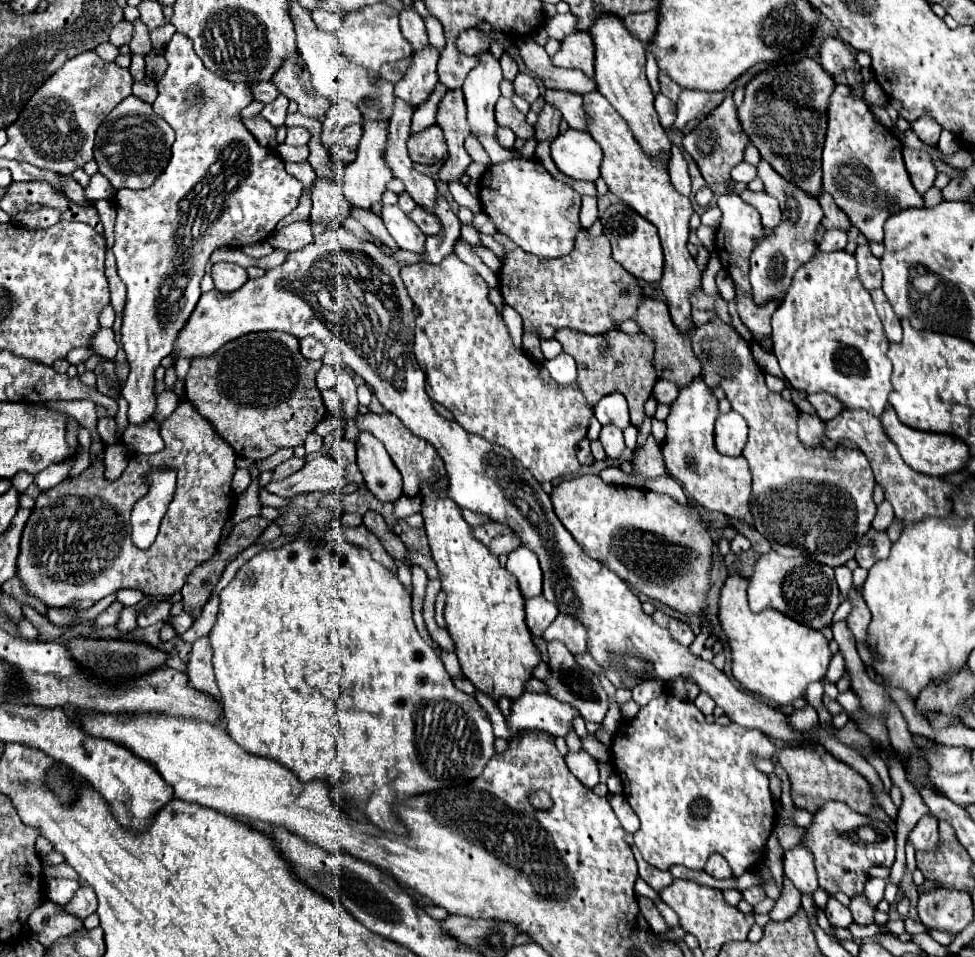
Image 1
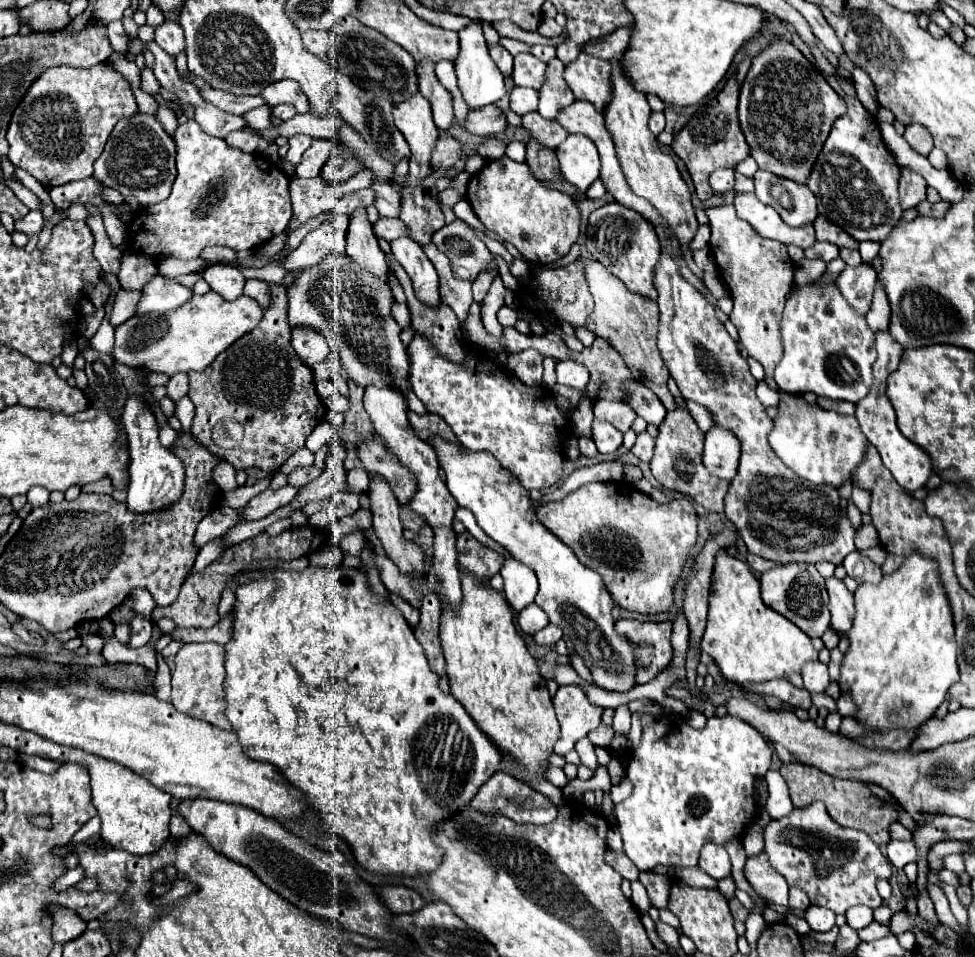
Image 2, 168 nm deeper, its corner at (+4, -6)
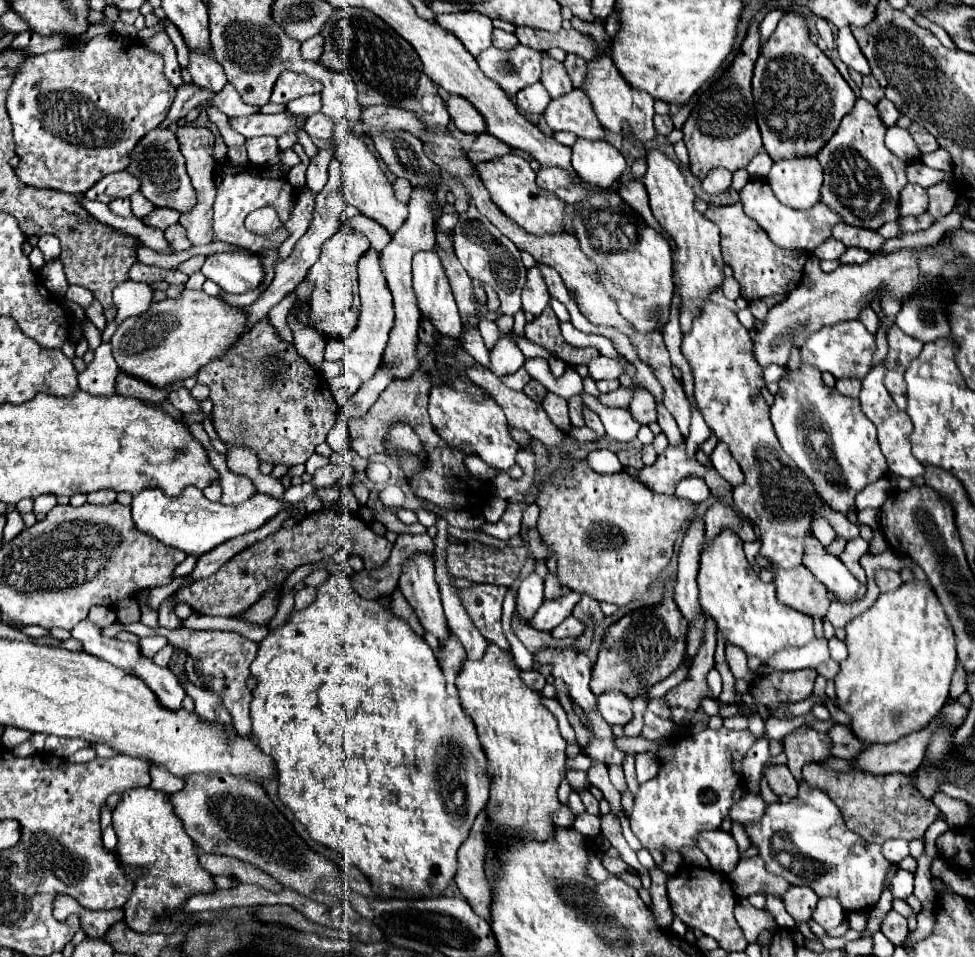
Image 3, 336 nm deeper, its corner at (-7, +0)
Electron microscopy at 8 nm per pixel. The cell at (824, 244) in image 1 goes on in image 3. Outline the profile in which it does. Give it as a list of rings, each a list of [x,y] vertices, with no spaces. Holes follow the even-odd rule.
[[[829,238],[825,240],[819,248],[813,250],[813,256],[817,256],[819,260],[839,260],[839,256],[845,252],[845,246],[843,242],[835,240],[835,238]]]

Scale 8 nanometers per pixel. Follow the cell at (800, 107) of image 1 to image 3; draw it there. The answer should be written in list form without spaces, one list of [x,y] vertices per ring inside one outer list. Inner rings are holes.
[[[787,12],[769,40],[761,46],[759,58],[753,72],[753,100],[757,112],[757,124],[763,136],[763,146],[767,154],[777,162],[791,156],[811,156],[817,154],[827,140],[837,130],[841,118],[851,112],[855,104],[855,92],[849,88],[845,78],[833,66],[833,62],[809,40],[807,20],[799,12]]]

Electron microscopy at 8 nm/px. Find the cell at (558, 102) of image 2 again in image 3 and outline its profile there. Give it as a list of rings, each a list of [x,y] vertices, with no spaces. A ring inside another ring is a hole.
[[[543,54],[541,68],[543,68],[541,84],[551,94],[551,98],[559,98],[559,96],[573,90],[571,80],[567,80],[567,72],[565,72],[565,66],[561,62],[553,60],[549,54]]]

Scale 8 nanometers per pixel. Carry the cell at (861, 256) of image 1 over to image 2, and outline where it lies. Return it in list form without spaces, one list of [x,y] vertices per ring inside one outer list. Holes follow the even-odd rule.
[[[872,264],[846,266],[838,276],[838,286],[844,298],[848,298],[848,302],[852,302],[856,310],[860,310],[860,314],[866,314],[874,296],[876,270]]]

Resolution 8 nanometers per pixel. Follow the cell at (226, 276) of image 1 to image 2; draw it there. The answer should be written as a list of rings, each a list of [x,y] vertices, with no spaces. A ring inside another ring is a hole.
[[[212,264],[204,270],[204,280],[210,284],[214,292],[218,292],[224,300],[236,300],[242,294],[246,278],[238,268],[230,264]]]

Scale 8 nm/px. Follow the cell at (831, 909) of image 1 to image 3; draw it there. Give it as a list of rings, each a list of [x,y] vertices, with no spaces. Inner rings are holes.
[[[821,898],[815,912],[813,912],[813,920],[823,926],[825,930],[837,928],[843,920],[845,920],[845,912],[843,908],[837,904],[837,900],[831,898]]]

